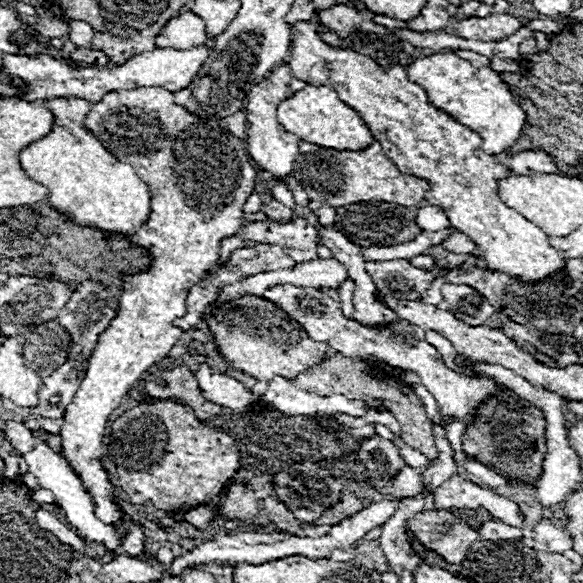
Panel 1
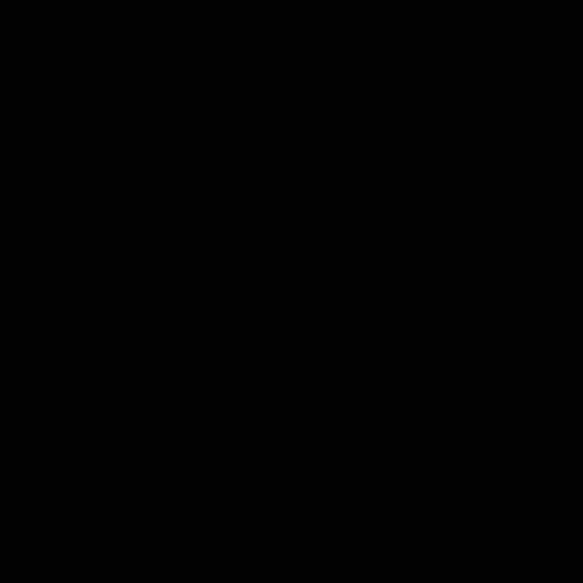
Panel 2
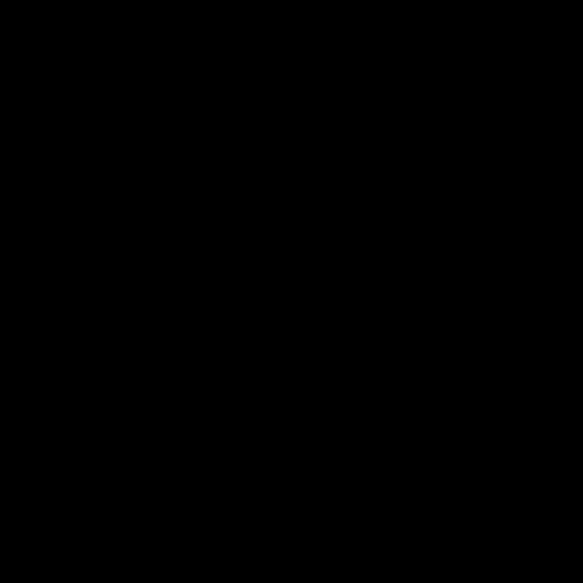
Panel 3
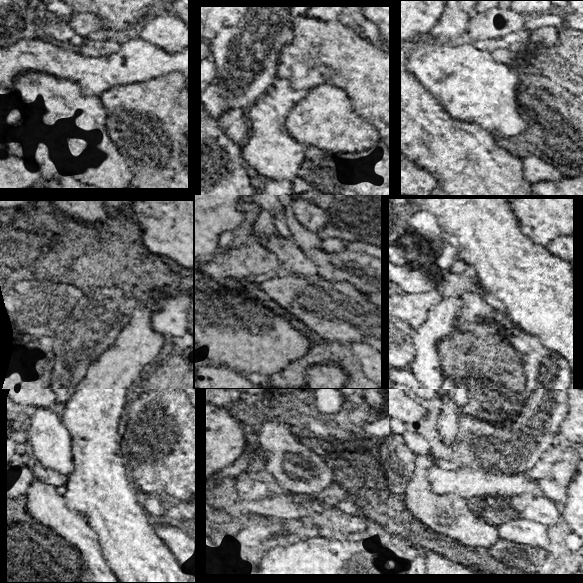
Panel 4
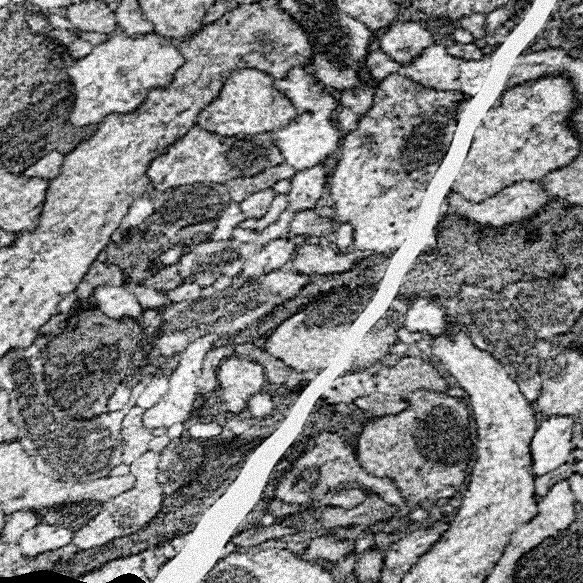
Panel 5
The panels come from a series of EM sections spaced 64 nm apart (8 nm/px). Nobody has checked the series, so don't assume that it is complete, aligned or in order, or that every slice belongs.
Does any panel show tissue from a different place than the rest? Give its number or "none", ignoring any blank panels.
none

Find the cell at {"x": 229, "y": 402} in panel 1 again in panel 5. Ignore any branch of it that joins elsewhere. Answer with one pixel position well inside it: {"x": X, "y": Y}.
{"x": 348, "y": 387}

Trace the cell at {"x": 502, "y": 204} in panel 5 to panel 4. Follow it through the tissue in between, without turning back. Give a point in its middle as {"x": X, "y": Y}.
{"x": 92, "y": 210}

